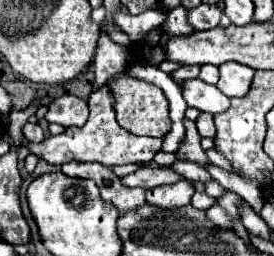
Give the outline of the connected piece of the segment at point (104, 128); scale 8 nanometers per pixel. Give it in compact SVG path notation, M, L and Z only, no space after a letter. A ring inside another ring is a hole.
M108 84L94 88L88 106L90 106L90 118L82 128L66 128L58 136L50 136L48 140L36 144L28 142L30 152L36 154L38 158L50 162L50 164L66 164L66 162L98 162L108 168L114 166L124 166L132 162L150 162L156 152L160 152L164 138L146 138L146 136L134 136L130 132L124 132L124 128L116 122L116 112L112 106L112 88Z

